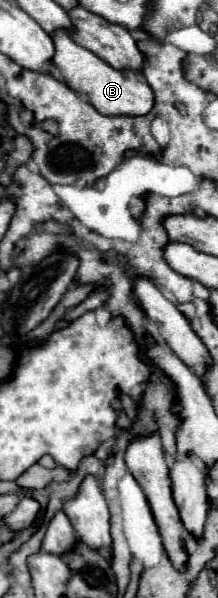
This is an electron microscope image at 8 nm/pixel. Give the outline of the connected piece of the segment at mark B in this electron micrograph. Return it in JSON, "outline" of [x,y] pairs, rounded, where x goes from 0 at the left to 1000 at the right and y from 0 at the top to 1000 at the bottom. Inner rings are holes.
{"outline":[[[257,52],[239,59],[248,65],[248,112],[294,125],[294,135],[321,149],[349,156],[376,156],[404,162],[404,169],[468,189],[468,192],[587,192],[587,196],[651,196],[679,192],[706,182],[706,152],[661,135],[642,122],[615,119],[541,119],[477,105],[459,95],[440,95],[394,79],[358,75],[312,55]]]}

